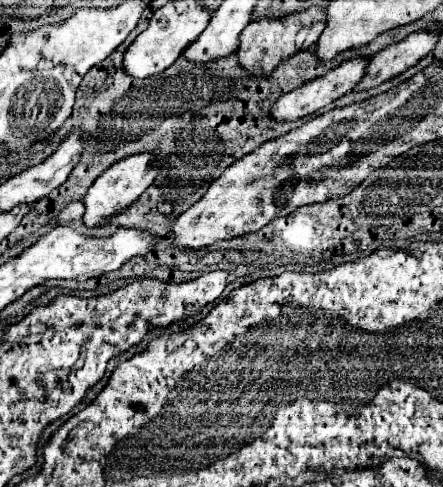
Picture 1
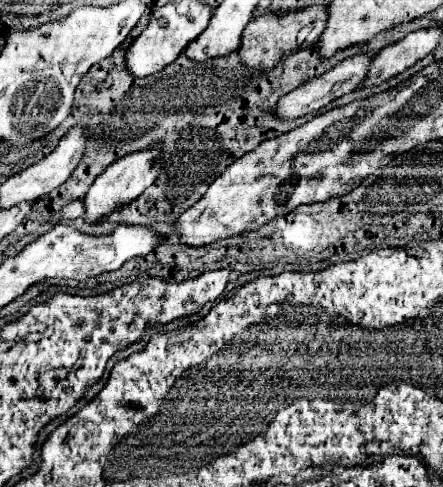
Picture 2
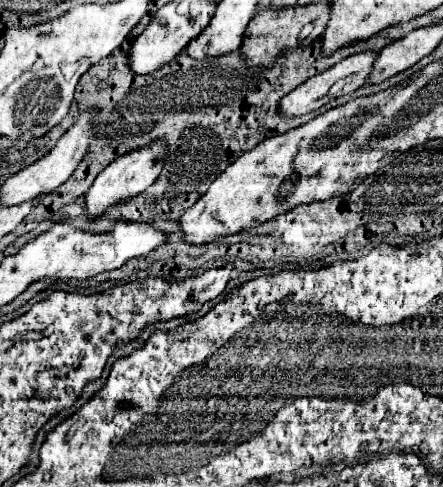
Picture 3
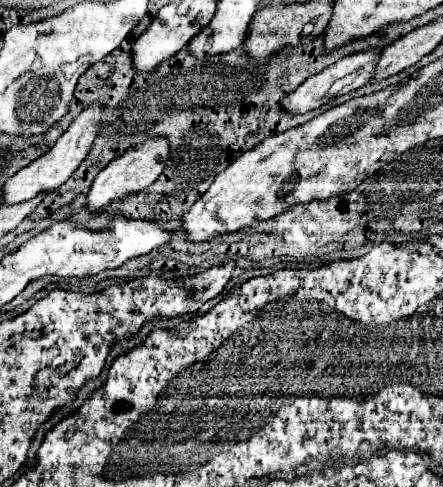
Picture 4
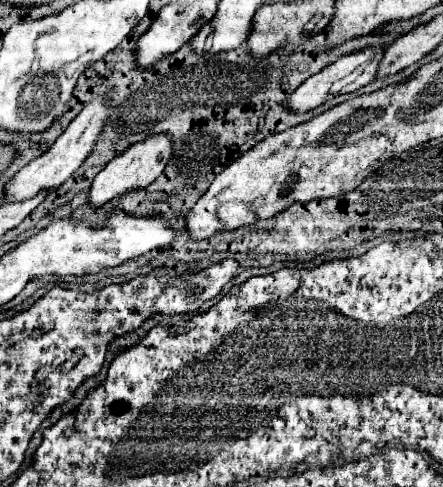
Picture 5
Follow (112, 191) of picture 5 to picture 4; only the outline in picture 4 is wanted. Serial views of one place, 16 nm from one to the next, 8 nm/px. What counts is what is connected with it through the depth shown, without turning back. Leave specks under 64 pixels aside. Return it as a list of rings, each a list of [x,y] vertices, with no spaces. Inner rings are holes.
[[[154,136],[154,138],[146,140],[144,144],[138,144],[136,148],[128,148],[128,152],[124,152],[124,156],[118,156],[116,160],[112,160],[94,178],[92,188],[88,192],[88,208],[92,212],[98,212],[106,204],[114,202],[116,198],[124,198],[126,194],[146,190],[162,174],[168,158],[170,158],[170,142],[166,140],[166,136]]]

